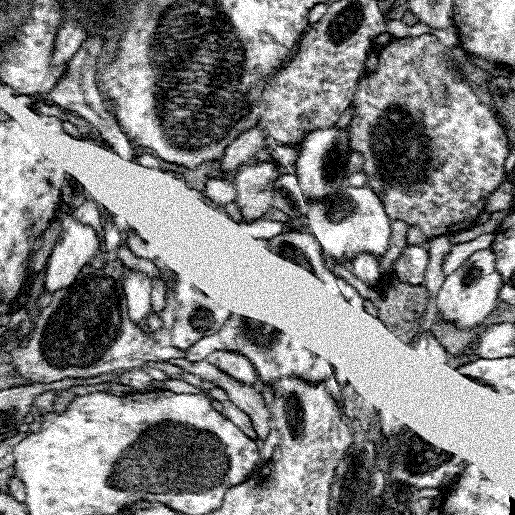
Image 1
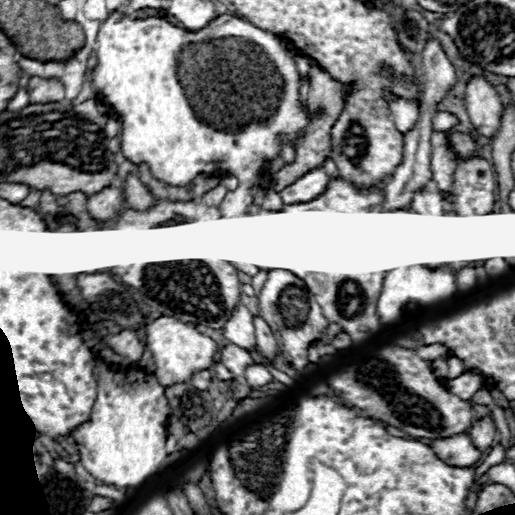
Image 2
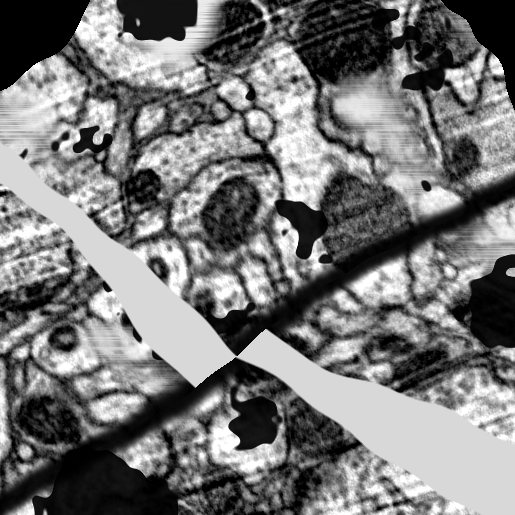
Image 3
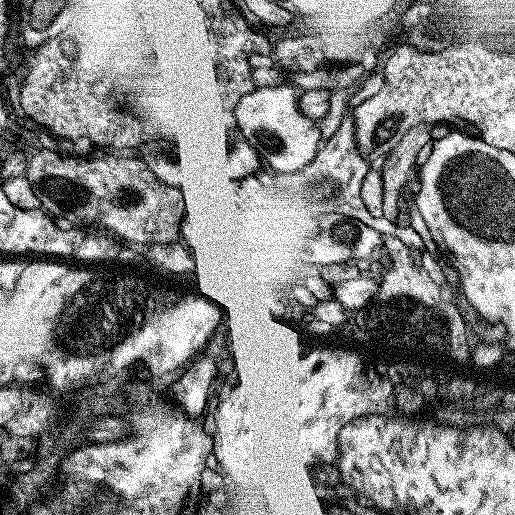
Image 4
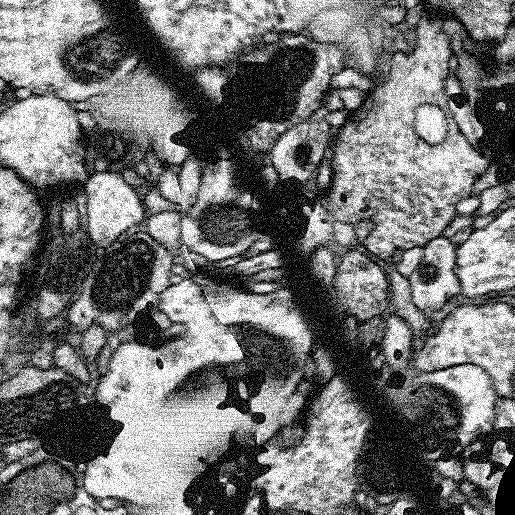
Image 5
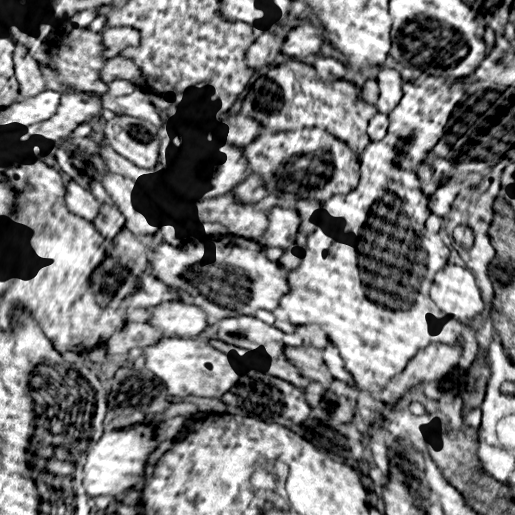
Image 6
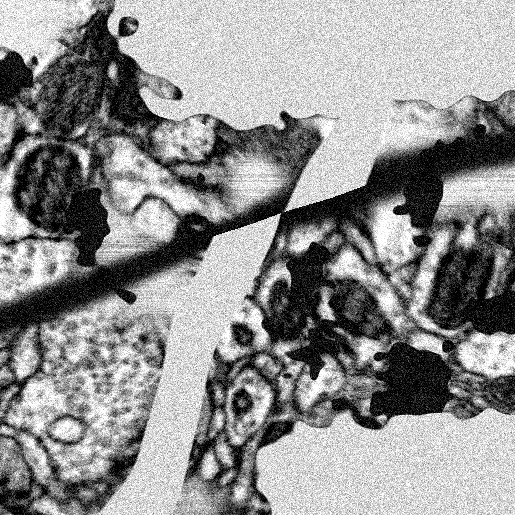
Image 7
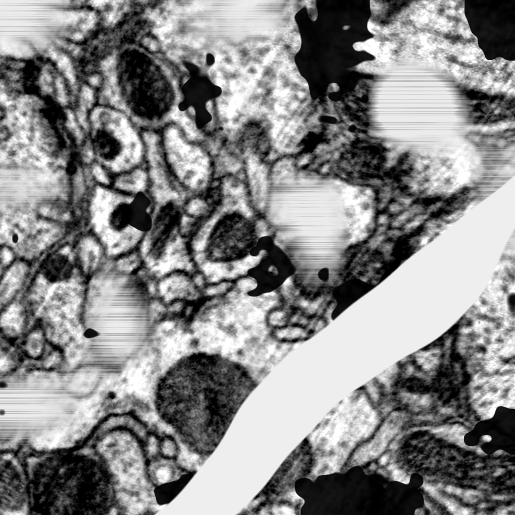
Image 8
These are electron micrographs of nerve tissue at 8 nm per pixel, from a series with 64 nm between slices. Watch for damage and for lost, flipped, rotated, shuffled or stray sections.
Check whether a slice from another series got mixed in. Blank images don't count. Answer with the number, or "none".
none

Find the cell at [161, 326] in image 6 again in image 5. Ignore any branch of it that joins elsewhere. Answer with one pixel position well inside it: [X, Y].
[165, 227]

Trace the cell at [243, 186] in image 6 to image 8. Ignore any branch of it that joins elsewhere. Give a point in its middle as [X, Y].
[130, 262]

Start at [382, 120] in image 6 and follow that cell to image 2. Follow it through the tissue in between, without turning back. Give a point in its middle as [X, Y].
[404, 110]

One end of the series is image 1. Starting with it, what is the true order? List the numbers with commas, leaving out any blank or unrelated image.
1, 4, 2, 5, 7, 8, 3, 6

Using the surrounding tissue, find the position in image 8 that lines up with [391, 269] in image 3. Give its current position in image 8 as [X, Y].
[352, 428]

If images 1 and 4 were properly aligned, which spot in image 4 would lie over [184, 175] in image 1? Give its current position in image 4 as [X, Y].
[291, 289]

